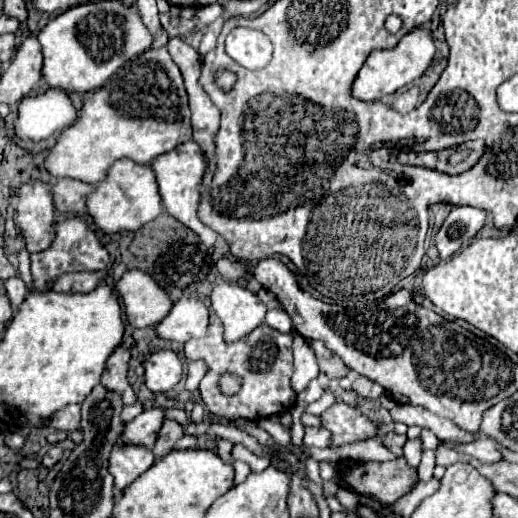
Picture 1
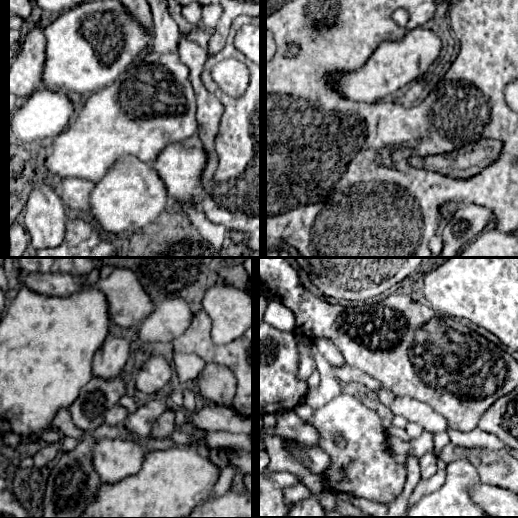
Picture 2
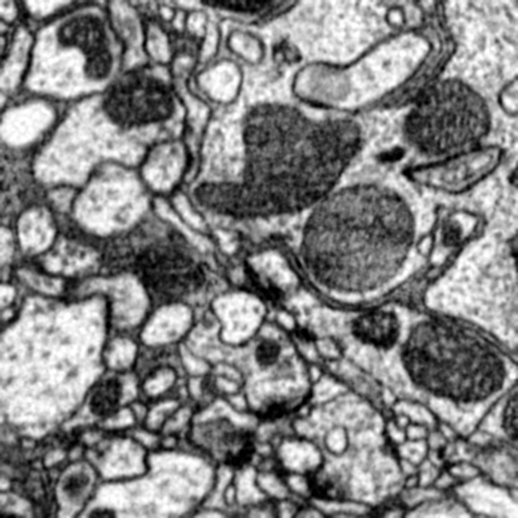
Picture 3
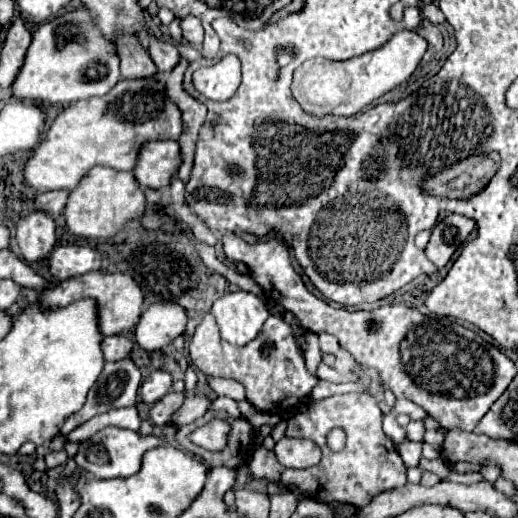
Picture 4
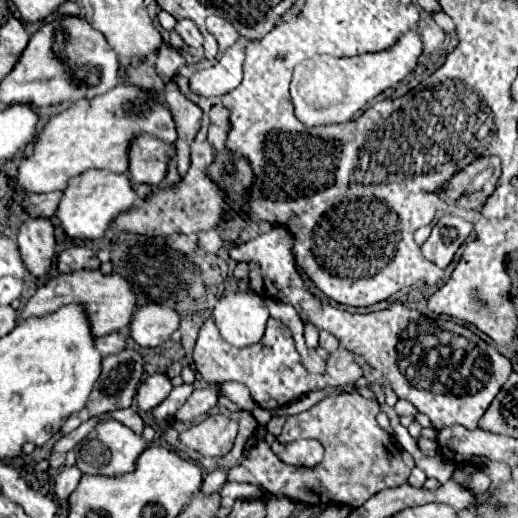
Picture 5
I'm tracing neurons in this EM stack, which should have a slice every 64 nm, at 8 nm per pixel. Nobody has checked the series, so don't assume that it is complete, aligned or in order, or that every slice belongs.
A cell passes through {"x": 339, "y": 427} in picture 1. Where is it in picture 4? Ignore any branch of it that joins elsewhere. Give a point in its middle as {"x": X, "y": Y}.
{"x": 370, "y": 463}

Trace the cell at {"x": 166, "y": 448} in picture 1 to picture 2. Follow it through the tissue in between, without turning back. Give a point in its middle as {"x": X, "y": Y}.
{"x": 165, "y": 425}

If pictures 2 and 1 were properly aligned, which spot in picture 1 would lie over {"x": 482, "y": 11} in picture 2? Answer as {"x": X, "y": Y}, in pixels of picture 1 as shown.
{"x": 474, "y": 15}

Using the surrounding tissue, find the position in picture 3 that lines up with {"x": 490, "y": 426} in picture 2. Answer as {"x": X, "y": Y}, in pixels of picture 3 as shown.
{"x": 490, "y": 429}

